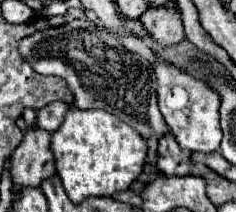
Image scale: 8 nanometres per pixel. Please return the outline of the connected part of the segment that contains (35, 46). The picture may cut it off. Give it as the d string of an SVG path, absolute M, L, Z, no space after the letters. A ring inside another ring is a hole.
M82 17L30 35L28 39L20 41L20 53L38 73L66 79L76 97L78 109L104 109L126 121L144 137L148 145L146 163L156 163L158 141L170 133L170 129L158 111L156 75L154 71L150 73L150 63L144 57L130 53L114 33Z

